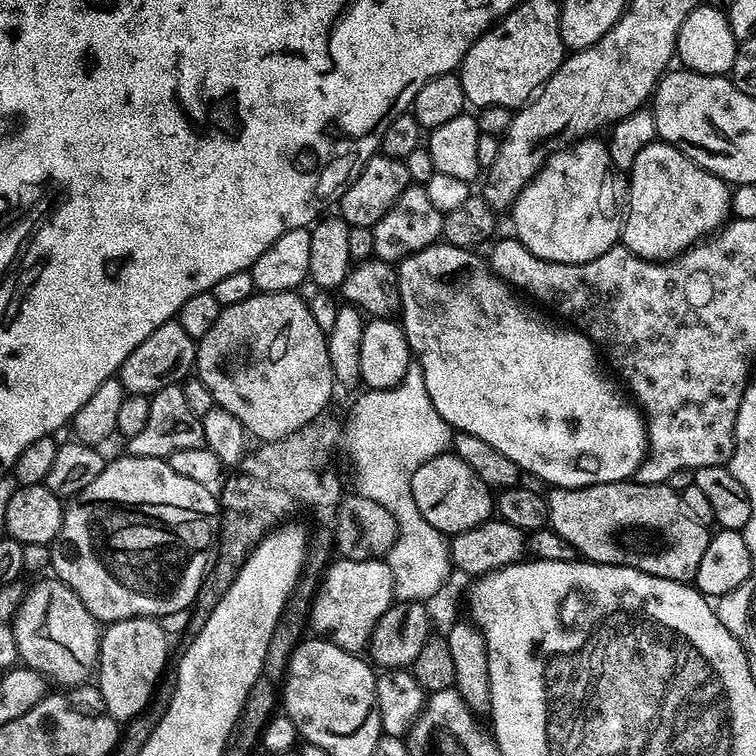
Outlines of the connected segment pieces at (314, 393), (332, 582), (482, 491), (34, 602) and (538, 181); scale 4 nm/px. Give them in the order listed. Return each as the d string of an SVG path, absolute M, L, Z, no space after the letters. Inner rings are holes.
M295 291L256 292L250 298L246 298L246 302L234 302L234 306L221 307L218 322L214 322L213 328L198 341L196 346L194 372L210 390L213 405L217 408L225 408L227 412L234 414L234 418L238 418L238 422L242 422L245 432L251 434L255 439L257 436L258 439L256 440L260 442L286 438L287 435L293 434L300 427L306 426L313 417L317 417L329 407L327 404L332 400L332 388L337 387L336 375L332 373L330 366L327 335L318 326L318 322L314 322L311 303L305 297L303 300L302 297L296 295L300 294Z
M336 558L328 568L310 604L310 628L317 637L329 640L347 652L363 653L376 635L376 627L394 603L394 578L387 562L380 558L345 560Z
M445 450L439 456L422 462L422 466L418 466L418 470L414 470L410 475L414 502L418 502L418 510L422 514L422 518L426 518L426 522L430 522L430 526L434 526L434 530L443 532L445 537L451 538L474 526L485 524L493 515L493 489L488 488L486 482L482 482L482 478L478 478L478 474L474 474L474 470L470 470L470 466L466 466L466 462L462 462L462 458L458 458L451 451Z
M49 578L25 593L16 619L11 623L14 638L18 638L21 661L41 676L61 684L61 689L73 690L93 679L100 662L101 625L82 606L78 594L61 580Z
M585 138L569 144L560 152L553 152L540 168L540 173L520 192L510 215L516 227L515 239L520 240L530 254L538 254L538 258L546 258L550 262L581 264L617 247L622 236L625 211L626 180L613 164L607 143L603 139L600 141L600 138Z

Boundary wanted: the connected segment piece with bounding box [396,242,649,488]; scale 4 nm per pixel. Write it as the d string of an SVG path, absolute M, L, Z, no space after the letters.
M437 242L428 248L410 254L398 265L396 273L398 278L396 288L400 292L398 316L402 321L408 346L424 375L426 394L430 394L430 402L434 402L434 410L438 410L438 414L442 414L444 421L456 432L469 432L482 438L482 442L494 446L494 450L498 450L498 454L506 454L506 458L510 458L510 462L514 462L520 467L521 473L528 475L529 472L530 475L545 480L545 485L558 488L585 488L591 484L609 484L619 480L631 481L641 464L644 463L648 451L648 429L641 409L623 391L620 393L616 389L617 381L615 379L608 380L607 374L604 373L605 365L602 363L601 353L589 337L575 327L557 322L551 315L543 316L539 312L541 309L535 303L517 295L511 284L501 280L491 267L485 261L483 264L476 255L475 251Z

